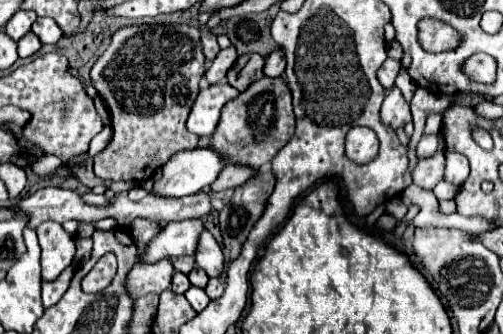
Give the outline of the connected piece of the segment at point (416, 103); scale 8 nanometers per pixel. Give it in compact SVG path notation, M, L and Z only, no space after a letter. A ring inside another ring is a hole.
M420 88L414 92L414 98L410 102L410 108L412 108L412 122L414 122L414 132L410 136L410 144L408 144L408 160L409 169L412 172L417 164L416 157L416 144L420 142L422 138L422 130L424 130L424 124L426 124L426 118L430 114L438 114L442 110L446 110L450 106L450 98L448 96L434 96L432 92L428 92L426 88Z

